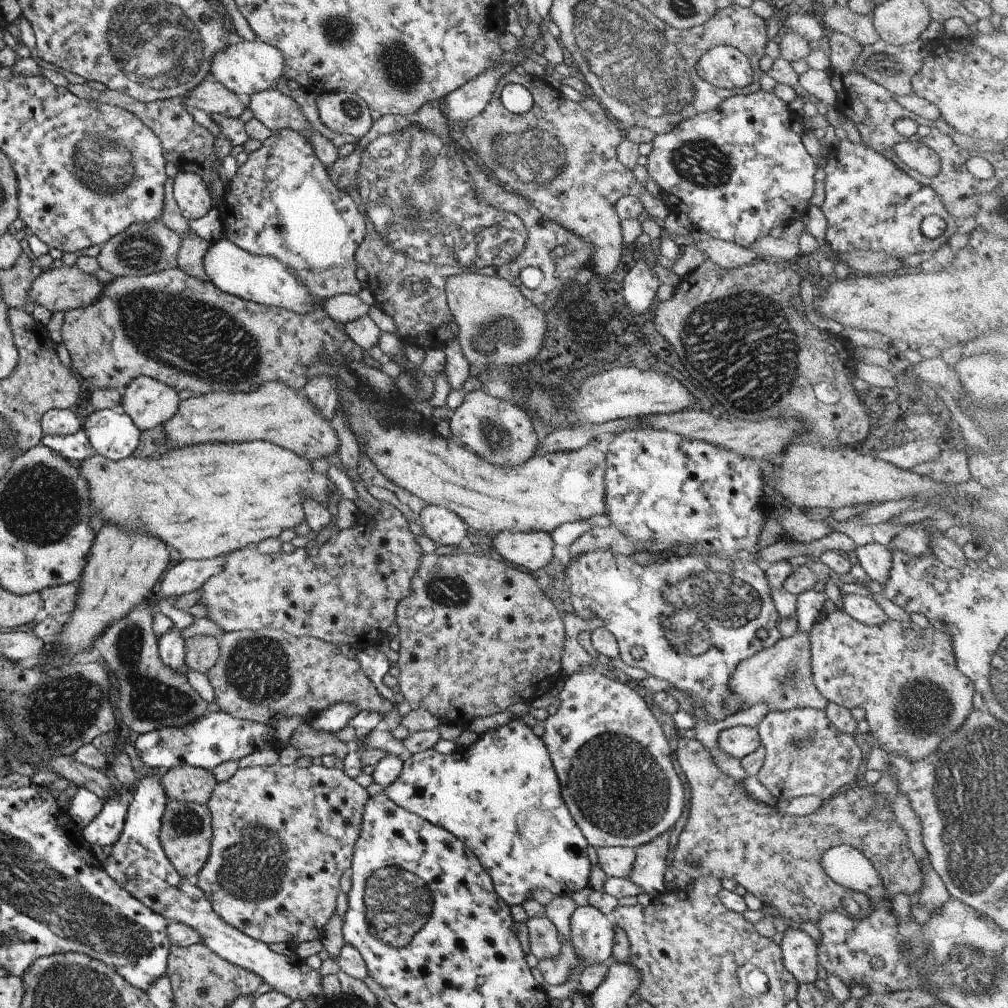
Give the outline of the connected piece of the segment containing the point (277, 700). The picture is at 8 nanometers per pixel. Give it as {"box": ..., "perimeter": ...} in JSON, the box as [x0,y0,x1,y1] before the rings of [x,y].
{"box":[205,629,392,725],"perimeter":[[[279,629],[241,630],[223,633],[218,638],[218,647],[219,656],[205,676],[214,693],[213,702],[219,711],[229,716],[275,725],[277,720],[293,715],[308,718],[337,702],[353,704],[357,711],[373,711],[383,715],[391,710],[392,702],[379,696],[357,660],[345,657],[335,645],[324,640],[313,636],[294,637]]]}

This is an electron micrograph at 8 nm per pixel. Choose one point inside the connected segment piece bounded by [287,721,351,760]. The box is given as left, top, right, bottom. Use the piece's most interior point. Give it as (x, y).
(313, 744)

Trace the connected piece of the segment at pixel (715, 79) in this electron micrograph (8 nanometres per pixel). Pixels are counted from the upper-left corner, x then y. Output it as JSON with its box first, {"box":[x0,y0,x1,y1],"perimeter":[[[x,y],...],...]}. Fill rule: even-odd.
{"box":[693,45,753,89],"perimeter":[[[719,45],[704,52],[693,66],[701,80],[717,89],[742,89],[751,84],[753,71],[749,59],[736,48]]]}

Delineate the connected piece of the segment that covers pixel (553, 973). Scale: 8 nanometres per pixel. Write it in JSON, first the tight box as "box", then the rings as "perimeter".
{"box":[536,942,579,984],"perimeter":[[[563,942],[559,945],[557,958],[543,958],[543,960],[537,961],[536,975],[547,984],[563,984],[567,980],[569,972],[579,963],[571,943]]]}

